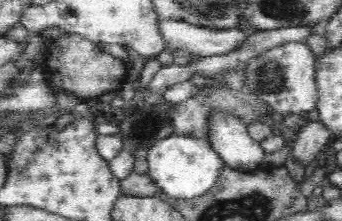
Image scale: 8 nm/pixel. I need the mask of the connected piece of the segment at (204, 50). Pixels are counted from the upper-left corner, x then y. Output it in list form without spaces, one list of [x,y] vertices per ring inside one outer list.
[[[164,18],[160,19],[160,30],[166,46],[188,51],[193,58],[228,53],[249,36],[238,28],[217,30]]]

